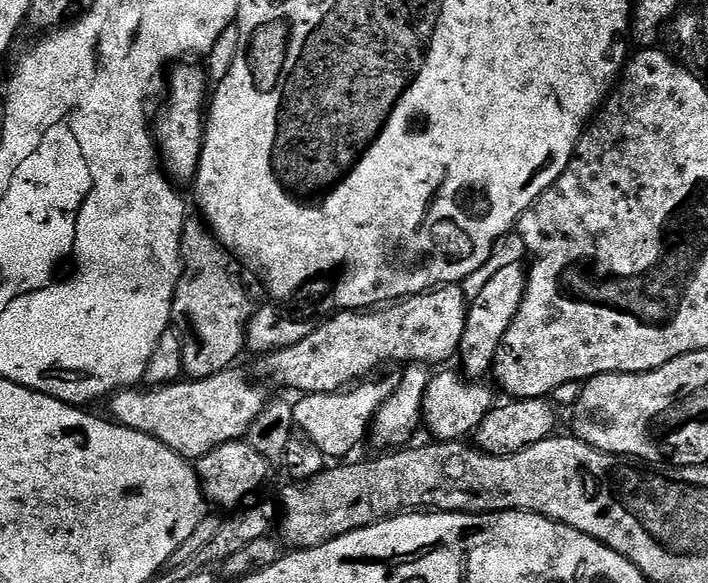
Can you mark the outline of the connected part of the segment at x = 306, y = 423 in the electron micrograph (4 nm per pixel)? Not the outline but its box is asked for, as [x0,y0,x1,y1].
[292,375,398,458]

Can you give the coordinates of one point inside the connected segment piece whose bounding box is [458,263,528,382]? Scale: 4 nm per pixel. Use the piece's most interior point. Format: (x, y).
(490, 312)

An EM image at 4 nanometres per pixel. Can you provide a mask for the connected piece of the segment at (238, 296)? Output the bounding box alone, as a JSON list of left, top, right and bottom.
[172,219,254,380]

